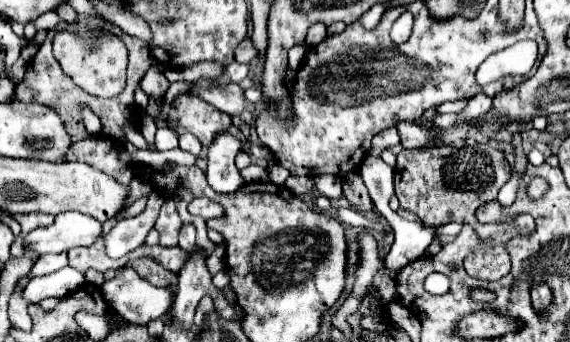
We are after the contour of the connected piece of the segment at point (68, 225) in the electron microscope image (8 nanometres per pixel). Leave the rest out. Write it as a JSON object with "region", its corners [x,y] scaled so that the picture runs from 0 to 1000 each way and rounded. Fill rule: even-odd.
{"region":[[[144,620],[102,626],[95,655],[63,667],[42,696],[42,719],[67,737],[119,737],[133,719],[161,719],[179,684],[179,649]]]}

